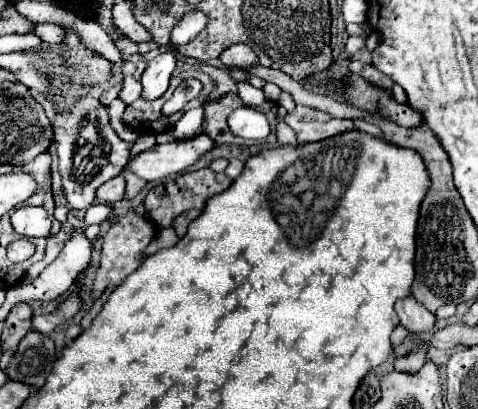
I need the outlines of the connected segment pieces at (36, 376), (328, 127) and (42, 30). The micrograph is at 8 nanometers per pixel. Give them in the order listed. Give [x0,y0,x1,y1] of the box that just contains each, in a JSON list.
[[7,331,55,387],[285,107,353,143],[31,23,65,45]]

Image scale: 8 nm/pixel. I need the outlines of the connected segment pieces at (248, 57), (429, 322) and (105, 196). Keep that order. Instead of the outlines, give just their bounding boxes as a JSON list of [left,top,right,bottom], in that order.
[[219,45,257,67],[395,297,435,335],[97,175,125,203]]

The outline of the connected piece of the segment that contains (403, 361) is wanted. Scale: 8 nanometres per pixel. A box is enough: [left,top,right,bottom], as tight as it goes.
[395,345,427,375]

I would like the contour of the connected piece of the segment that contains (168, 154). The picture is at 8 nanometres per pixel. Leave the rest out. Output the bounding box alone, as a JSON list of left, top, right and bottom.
[123,133,213,181]

